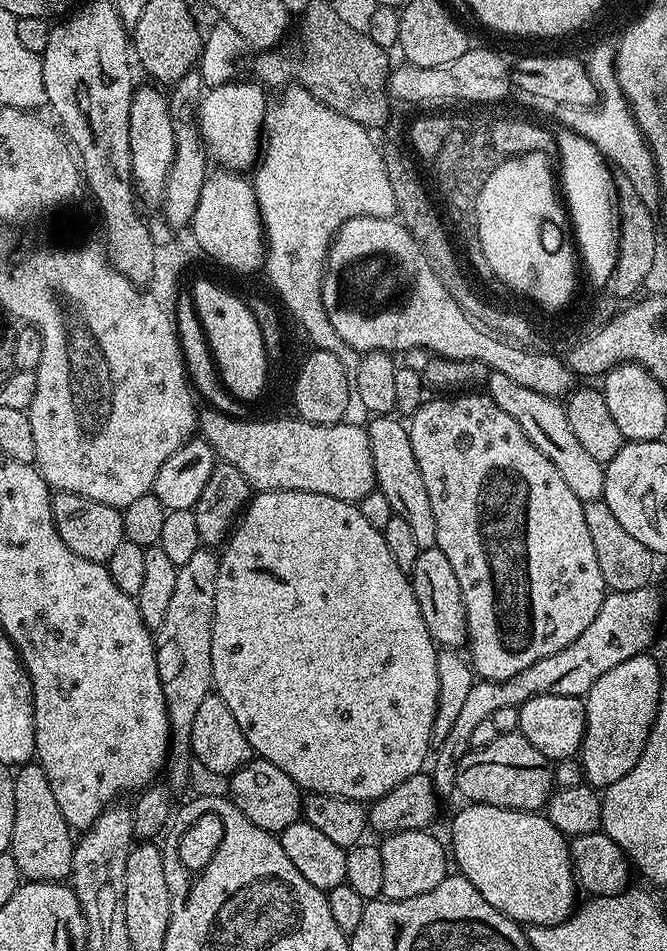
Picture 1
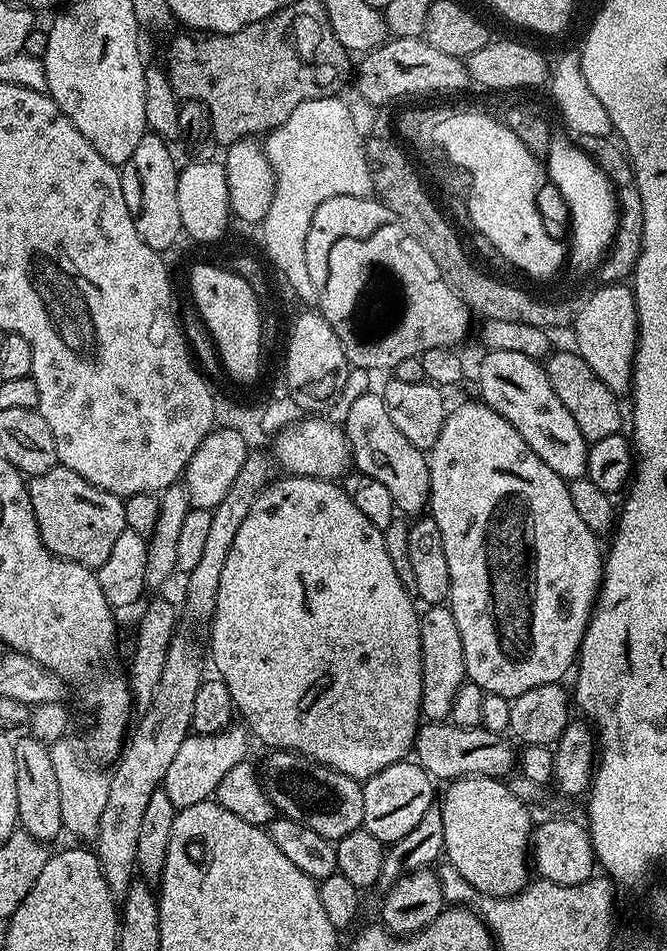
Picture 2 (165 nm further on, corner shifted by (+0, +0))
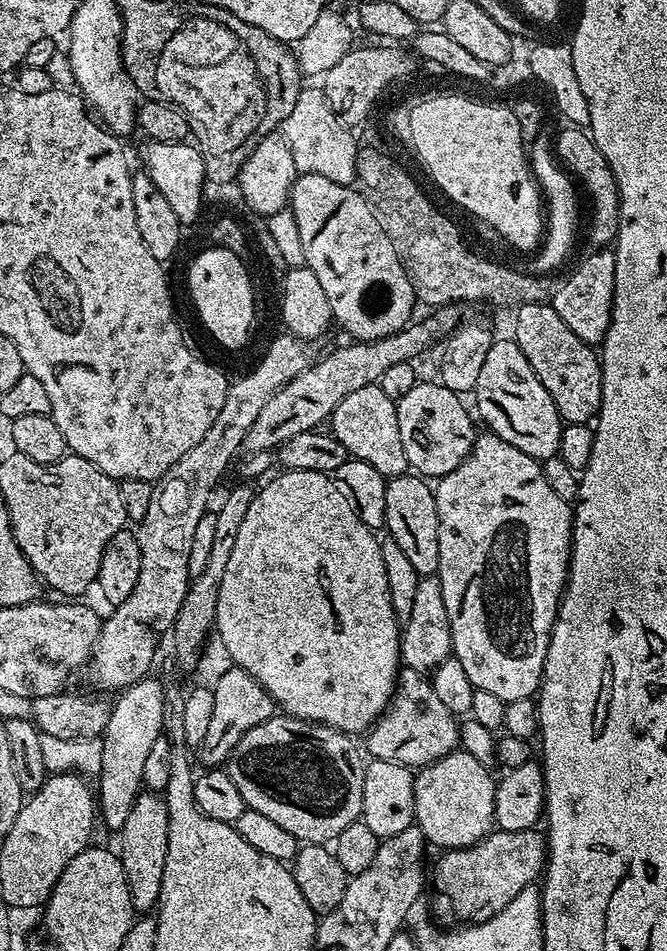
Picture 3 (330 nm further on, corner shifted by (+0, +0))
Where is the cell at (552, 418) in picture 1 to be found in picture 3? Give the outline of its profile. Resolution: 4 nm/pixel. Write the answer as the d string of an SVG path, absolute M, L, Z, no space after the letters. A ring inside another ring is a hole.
M493 339L490 354L486 354L486 362L478 373L478 382L474 389L476 396L475 411L489 424L491 435L510 442L510 446L518 446L522 454L530 454L530 458L541 462L557 455L560 450L560 429L562 421L554 406L554 398L538 382L538 374L534 374L534 366L526 362L526 354L517 346L515 339Z

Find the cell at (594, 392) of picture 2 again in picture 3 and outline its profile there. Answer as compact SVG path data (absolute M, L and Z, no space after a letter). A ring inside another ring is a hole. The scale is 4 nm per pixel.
M551 303L522 304L515 309L517 346L526 354L526 362L534 366L538 382L546 386L554 406L564 424L588 424L595 421L602 402L602 370L597 349L582 342L562 318Z

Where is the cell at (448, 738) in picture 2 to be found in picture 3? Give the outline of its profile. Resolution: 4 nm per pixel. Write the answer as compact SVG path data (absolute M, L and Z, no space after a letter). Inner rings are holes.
M404 668L388 705L380 719L368 729L367 755L373 760L398 762L407 768L419 770L428 764L446 758L446 754L457 751L460 743L460 726L457 717L446 710L446 705L434 694L431 679L421 673Z

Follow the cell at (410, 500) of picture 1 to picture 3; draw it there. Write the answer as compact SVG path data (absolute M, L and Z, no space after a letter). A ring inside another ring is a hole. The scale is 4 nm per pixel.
M379 384L362 386L362 390L346 394L332 411L330 431L342 446L346 446L351 459L368 462L385 478L402 476L409 471L406 450L402 450L402 434L398 434L396 401L386 398Z

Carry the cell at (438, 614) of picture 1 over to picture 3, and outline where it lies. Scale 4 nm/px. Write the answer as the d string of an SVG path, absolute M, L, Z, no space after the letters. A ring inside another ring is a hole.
M419 474L393 476L387 481L386 516L384 528L387 535L398 542L399 548L406 550L406 558L418 570L420 577L435 576L440 570L438 554L438 510L433 485Z

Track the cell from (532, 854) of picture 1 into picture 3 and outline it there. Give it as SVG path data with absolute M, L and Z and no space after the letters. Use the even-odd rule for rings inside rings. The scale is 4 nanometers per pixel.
M457 750L446 754L446 758L438 758L438 762L428 764L415 773L414 782L414 821L415 827L422 830L425 841L439 850L469 848L483 840L494 828L494 794L496 780L491 776L489 765L478 762L478 758Z

